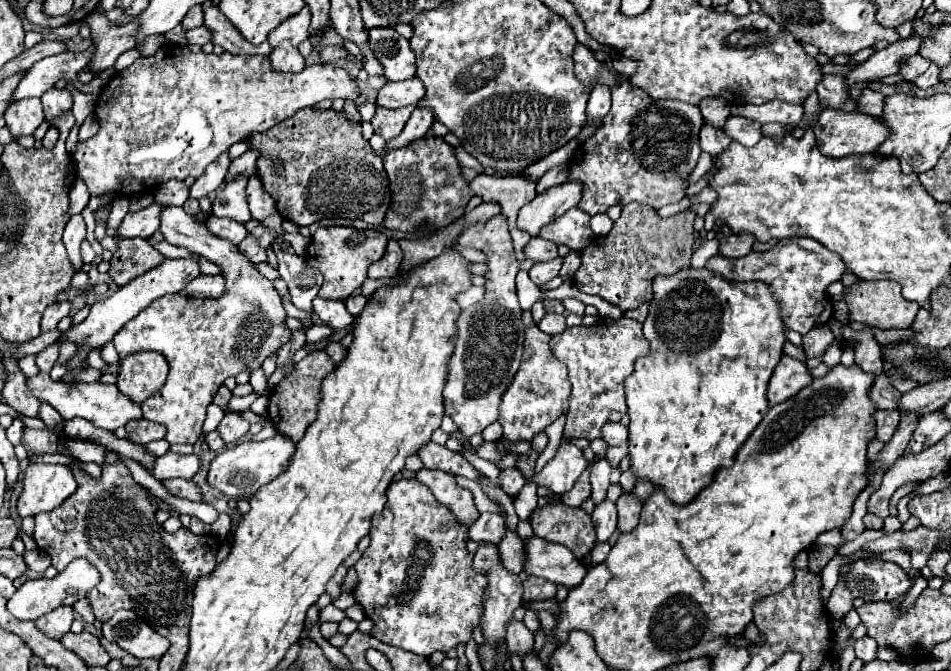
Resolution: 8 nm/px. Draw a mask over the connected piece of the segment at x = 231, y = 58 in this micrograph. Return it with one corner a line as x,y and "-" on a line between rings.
164,45
152,57
142,57
104,85
94,111
100,129
92,139
78,143
74,153
76,171
92,195
148,193
170,179
182,181
186,177
200,177
206,165
250,133
268,131
276,123
292,117
298,109
314,107
324,99
336,97
354,101
358,87
344,69
334,69
330,63
304,67
304,71
296,75
282,75
272,71
270,59
262,55
232,55
226,51
222,55
206,55
202,51
194,53
188,47

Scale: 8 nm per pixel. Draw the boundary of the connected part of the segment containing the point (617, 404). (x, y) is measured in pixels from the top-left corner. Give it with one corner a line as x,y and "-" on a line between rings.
600,319
598,323
586,327
566,327
564,333
550,337
550,347
554,355
568,365
568,379
572,383
570,409
564,425
564,439
598,439
602,437
602,427
610,421
620,421
626,415
624,399
624,379
632,373
638,355
644,355
648,343
642,335
642,325
634,319

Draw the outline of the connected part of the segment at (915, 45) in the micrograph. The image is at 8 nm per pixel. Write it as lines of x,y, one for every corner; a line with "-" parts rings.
910,35
908,39
898,39
896,43
890,43
886,49
874,53
868,61
860,63
858,69
854,69
852,73
848,73
848,87
852,87
858,81
874,81
886,75
894,75
900,69
900,63
910,57
916,55
922,47
922,39
918,39
918,35

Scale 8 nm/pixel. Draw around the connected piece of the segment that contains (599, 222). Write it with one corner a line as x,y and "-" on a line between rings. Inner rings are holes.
594,215
592,219
590,219
590,229
592,229
592,233
594,235
606,235
610,229
612,229
612,221
610,221
610,217
608,215

